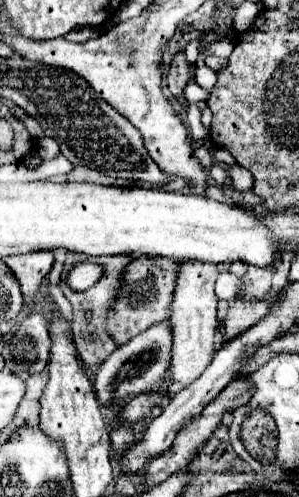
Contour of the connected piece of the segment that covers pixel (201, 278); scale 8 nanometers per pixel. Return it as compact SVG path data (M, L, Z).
M182 260L176 286L174 286L174 298L172 298L172 376L174 382L180 386L192 384L212 362L214 354L214 332L216 332L216 292L214 282L218 278L218 268L212 262L200 262L200 260Z

